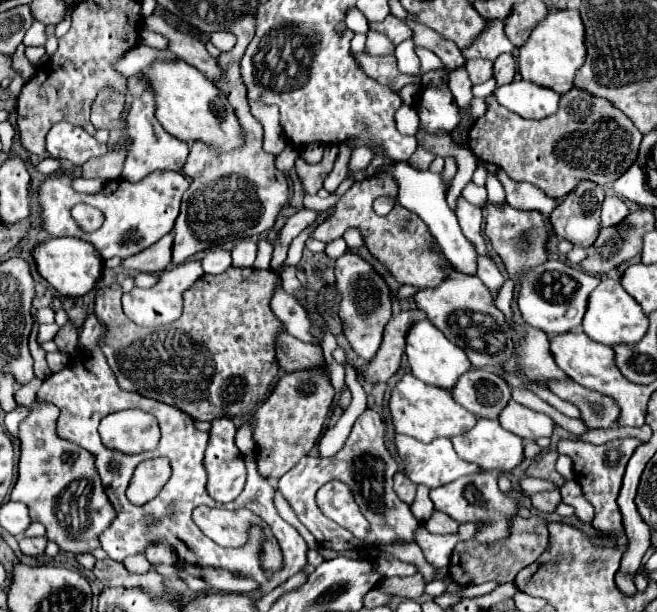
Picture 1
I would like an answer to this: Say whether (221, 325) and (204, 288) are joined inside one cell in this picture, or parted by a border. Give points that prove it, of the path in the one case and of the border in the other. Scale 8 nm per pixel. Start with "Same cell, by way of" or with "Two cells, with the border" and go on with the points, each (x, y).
Same cell, by way of (211, 307)

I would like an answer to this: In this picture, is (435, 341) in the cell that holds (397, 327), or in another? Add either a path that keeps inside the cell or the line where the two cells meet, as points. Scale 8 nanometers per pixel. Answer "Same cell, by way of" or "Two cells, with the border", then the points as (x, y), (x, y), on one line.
Two cells, with the border (405, 354), (406, 336), (409, 327), (415, 321), (426, 318)

